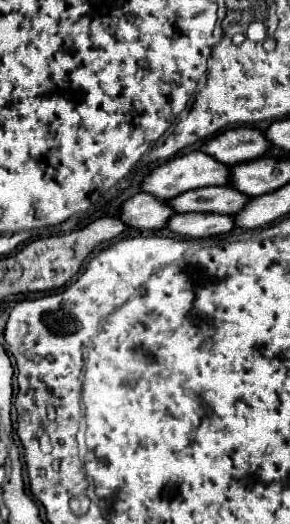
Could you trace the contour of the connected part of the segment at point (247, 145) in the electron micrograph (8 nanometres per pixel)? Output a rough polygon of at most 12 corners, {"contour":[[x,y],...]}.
{"contour":[[240,126],[208,140],[202,152],[232,164],[262,158],[272,144]]}

